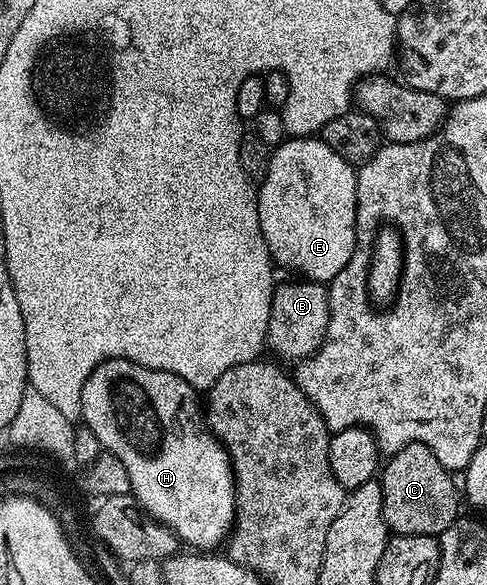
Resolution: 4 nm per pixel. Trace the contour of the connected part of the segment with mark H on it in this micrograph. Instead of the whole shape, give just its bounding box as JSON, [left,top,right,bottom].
[81,358,235,548]

